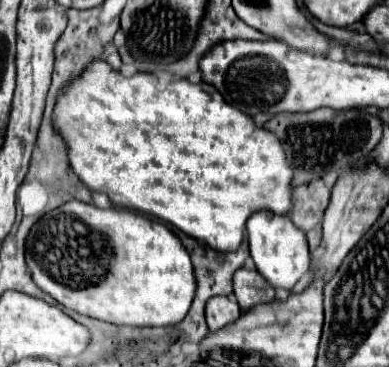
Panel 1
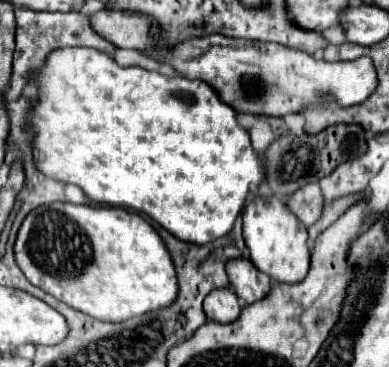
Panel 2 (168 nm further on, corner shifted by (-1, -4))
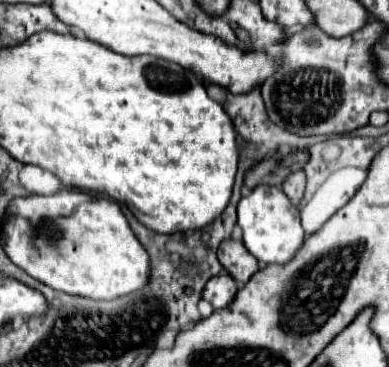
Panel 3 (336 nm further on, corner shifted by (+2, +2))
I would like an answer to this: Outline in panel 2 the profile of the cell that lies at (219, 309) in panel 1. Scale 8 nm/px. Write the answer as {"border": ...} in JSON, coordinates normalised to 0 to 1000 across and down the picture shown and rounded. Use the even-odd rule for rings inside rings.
{"border":[[[563,782],[542,793],[522,820],[522,842],[542,875],[563,875],[563,880],[594,880],[620,853],[609,804],[584,782]]]}

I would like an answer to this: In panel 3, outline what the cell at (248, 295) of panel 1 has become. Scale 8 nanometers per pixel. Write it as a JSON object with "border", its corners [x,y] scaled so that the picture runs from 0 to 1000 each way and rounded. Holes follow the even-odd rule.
{"border":[[[586,651],[560,673],[560,711],[617,777],[638,771],[638,760],[668,733],[663,711],[638,689],[627,662],[602,651]]]}

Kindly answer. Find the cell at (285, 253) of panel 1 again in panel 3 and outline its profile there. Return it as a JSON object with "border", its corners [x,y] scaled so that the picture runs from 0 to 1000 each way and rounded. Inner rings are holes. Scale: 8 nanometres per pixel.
{"border":[[[668,504],[638,537],[622,537],[612,553],[612,613],[627,635],[632,678],[684,722],[751,711],[781,662],[771,575],[746,553],[720,510]]]}

